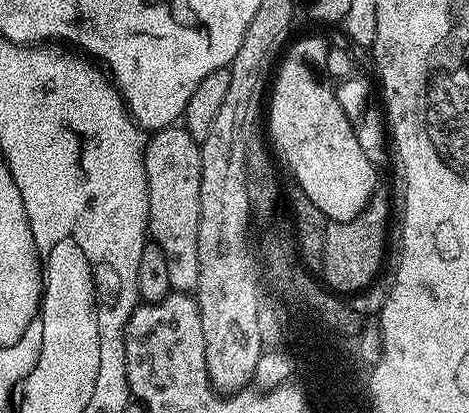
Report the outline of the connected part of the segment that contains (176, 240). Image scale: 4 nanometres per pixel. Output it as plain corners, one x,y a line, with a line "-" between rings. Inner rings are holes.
182,126
151,133
144,146
144,169
148,183
147,235
166,256
172,292
195,293
198,282
198,190
202,176
199,143

